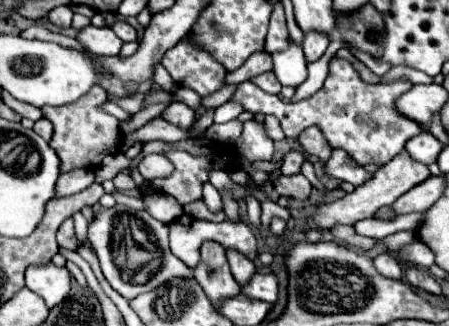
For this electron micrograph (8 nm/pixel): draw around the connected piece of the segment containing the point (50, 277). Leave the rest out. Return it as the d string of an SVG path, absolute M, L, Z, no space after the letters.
M53 263L47 265L31 265L25 271L27 287L41 295L47 307L55 307L61 303L69 293L69 271L67 267L57 267Z

